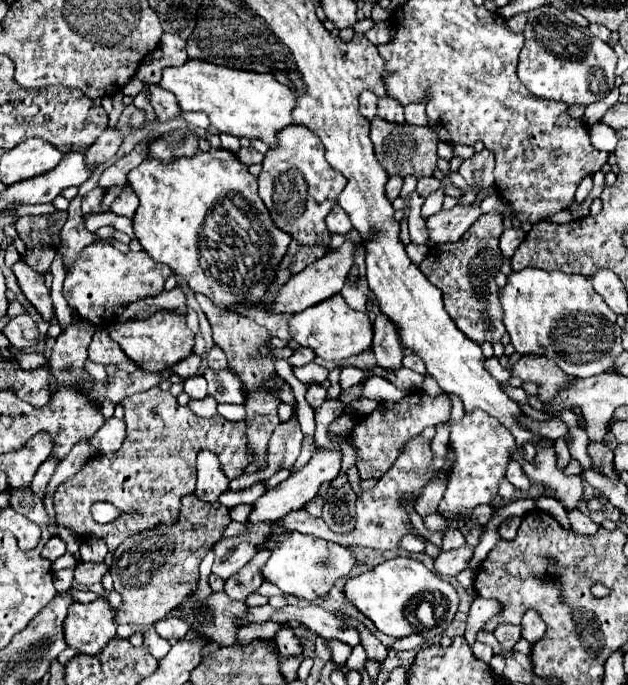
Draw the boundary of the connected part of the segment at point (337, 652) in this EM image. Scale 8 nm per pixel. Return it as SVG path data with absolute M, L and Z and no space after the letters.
M328 640L326 646L328 646L330 656L332 656L332 660L336 664L346 664L346 660L348 660L348 656L352 652L352 646L348 646L348 644L340 642L340 640Z

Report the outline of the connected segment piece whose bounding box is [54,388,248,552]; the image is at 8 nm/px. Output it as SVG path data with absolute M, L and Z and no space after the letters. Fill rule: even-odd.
M150 388L146 392L128 396L122 406L126 408L126 420L130 420L128 428L126 428L126 440L120 448L120 452L112 452L112 454L100 454L90 458L80 472L76 472L72 478L68 478L64 484L60 484L58 492L56 492L56 522L60 526L72 528L80 538L104 538L104 542L108 544L110 552L114 552L120 542L124 542L124 538L132 536L132 534L140 534L144 530L150 530L158 524L174 524L178 520L180 514L180 500L186 494L192 494L196 488L196 454L200 450L212 450L218 460L220 460L220 468L222 472L228 476L228 480L238 478L244 468L246 468L246 424L244 422L228 422L222 416L214 416L214 418L200 418L196 416L188 406L178 406L176 396L172 396L170 392L164 392L160 388ZM94 502L110 502L118 508L122 508L124 514L124 524L96 524L92 514L90 514L90 506Z

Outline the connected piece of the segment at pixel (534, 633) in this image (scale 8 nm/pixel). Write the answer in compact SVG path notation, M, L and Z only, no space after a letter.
M528 610L522 616L522 638L526 638L530 644L536 644L536 640L540 640L546 632L546 624L540 620L540 616L532 610Z

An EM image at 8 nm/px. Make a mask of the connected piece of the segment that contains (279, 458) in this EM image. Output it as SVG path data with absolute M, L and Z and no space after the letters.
M290 418L288 422L280 422L268 444L268 468L260 472L264 480L270 478L280 468L292 468L292 464L300 456L302 438L304 436L300 432L300 424L296 418Z

